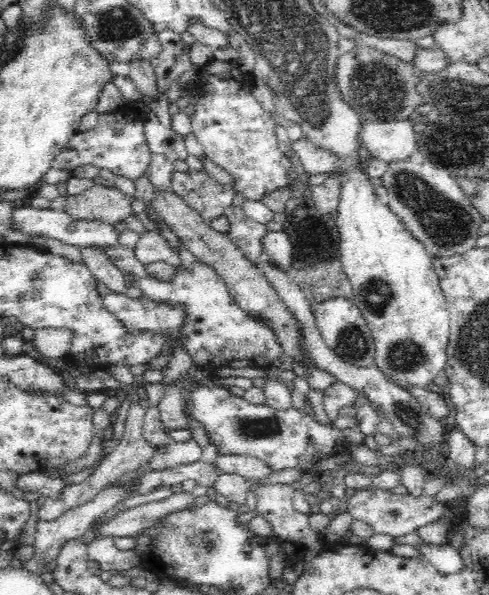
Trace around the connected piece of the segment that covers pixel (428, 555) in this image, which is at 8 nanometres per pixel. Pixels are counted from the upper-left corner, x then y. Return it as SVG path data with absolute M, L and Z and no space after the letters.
M424 541L416 546L416 550L432 565L438 575L449 576L458 573L464 566L461 556L449 543L432 544Z

